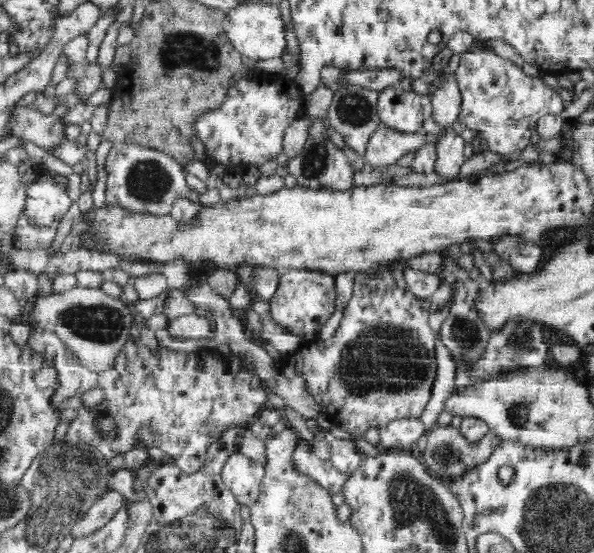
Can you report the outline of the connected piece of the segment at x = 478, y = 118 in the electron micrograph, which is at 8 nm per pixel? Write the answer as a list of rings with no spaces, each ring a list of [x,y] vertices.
[[[491,48],[477,49],[460,55],[458,68],[453,74],[461,89],[461,112],[458,120],[469,129],[476,132],[477,141],[484,139],[488,150],[507,155],[513,161],[519,158],[521,152],[529,144],[531,135],[536,131],[538,121],[543,115],[558,115],[565,110],[563,99],[549,85],[543,81],[542,76],[531,77],[523,72],[508,59],[499,57]]]

